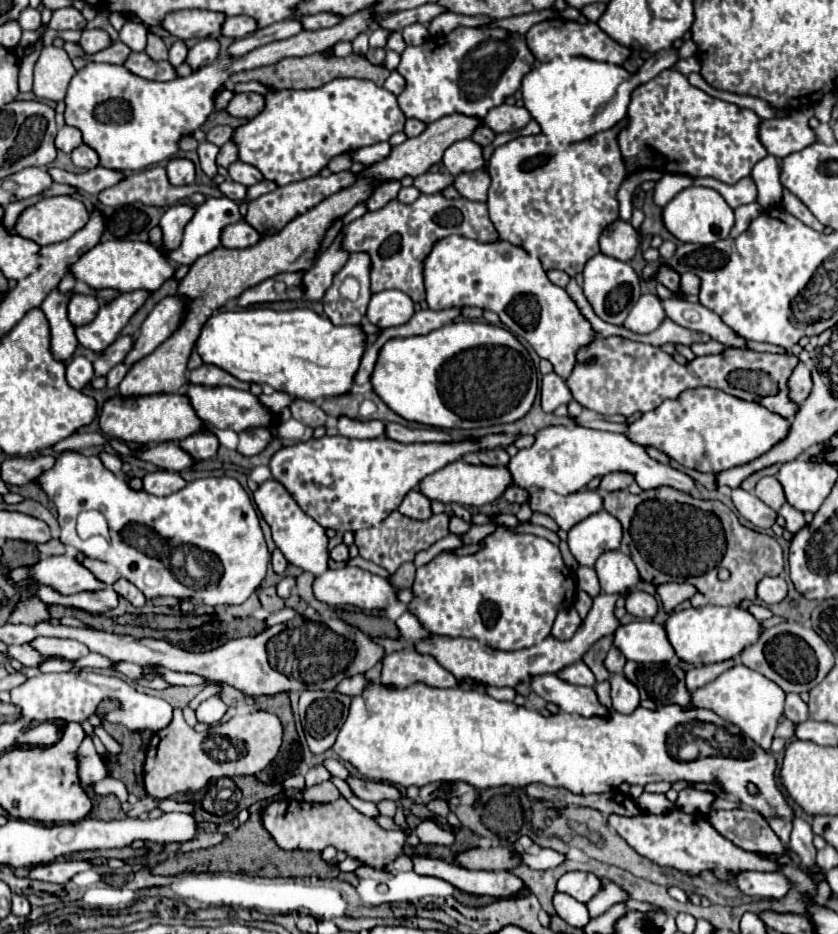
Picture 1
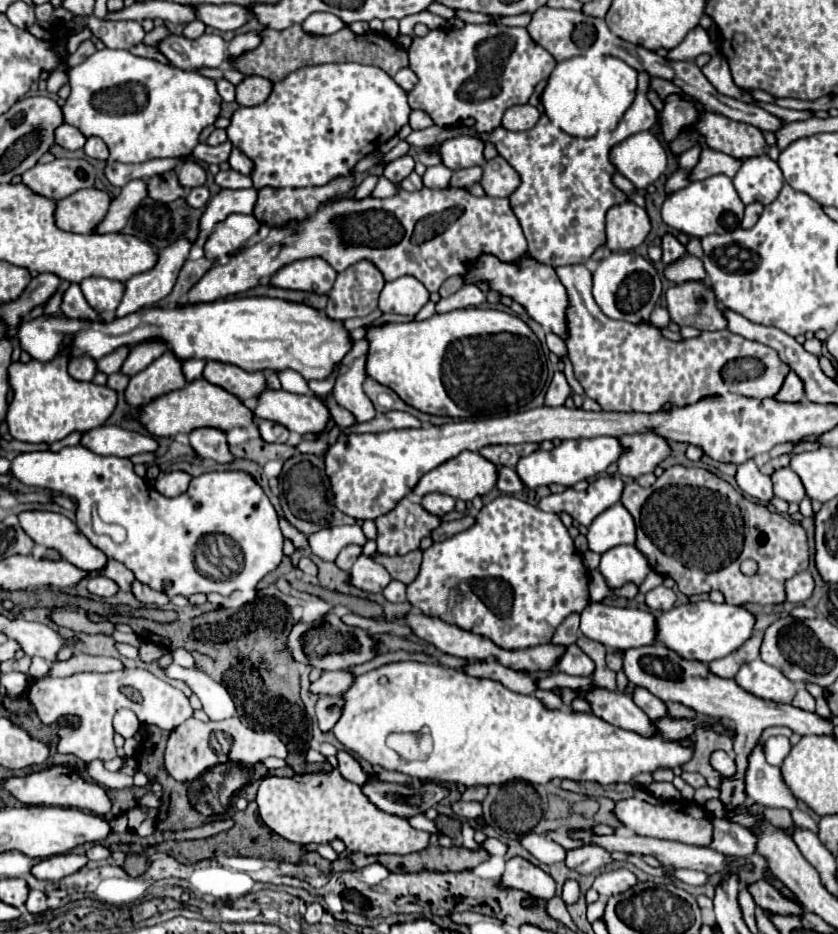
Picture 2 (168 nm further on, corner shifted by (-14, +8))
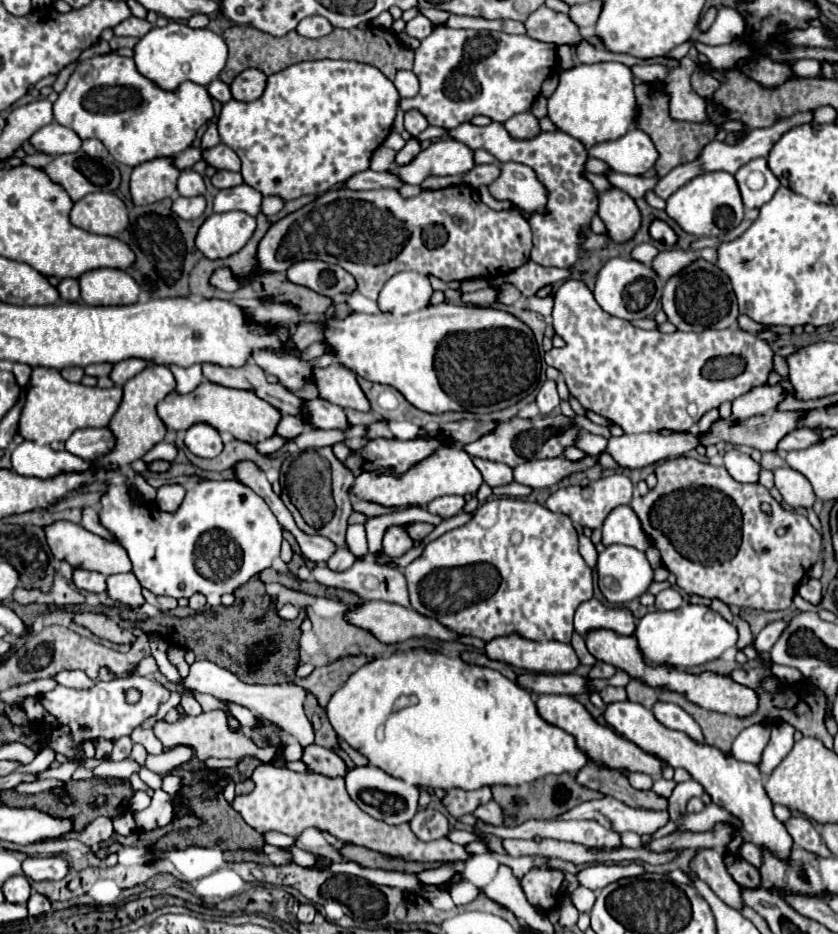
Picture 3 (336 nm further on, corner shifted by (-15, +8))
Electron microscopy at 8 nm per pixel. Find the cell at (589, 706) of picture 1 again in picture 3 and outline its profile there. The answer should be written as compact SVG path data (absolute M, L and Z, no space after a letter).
M632 701L612 703L606 707L604 717L606 717L606 723L614 727L616 733L624 735L628 741L636 743L646 753L660 757L664 763L668 763L672 767L686 769L692 775L692 779L696 779L704 787L704 791L712 797L712 803L724 807L726 811L730 811L738 819L742 819L744 833L748 833L750 839L758 847L766 847L780 859L788 859L790 849L792 849L792 837L786 831L786 827L774 817L772 801L764 791L764 783L762 783L764 779L756 765L740 763L734 757L722 755L716 747L700 745L700 743L692 741L686 733L664 727L662 723L658 723L654 713L646 707L642 707L640 703L632 703Z

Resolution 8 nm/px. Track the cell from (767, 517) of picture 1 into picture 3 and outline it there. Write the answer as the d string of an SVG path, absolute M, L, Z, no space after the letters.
M728 449L724 453L724 467L726 471L740 483L756 483L760 465L740 449Z

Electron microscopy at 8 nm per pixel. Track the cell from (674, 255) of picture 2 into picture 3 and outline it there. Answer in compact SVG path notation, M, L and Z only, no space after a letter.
M660 219L652 221L652 225L650 225L650 237L656 239L656 241L666 243L668 247L672 247L676 243L676 233L672 231L672 227L668 223L664 223Z

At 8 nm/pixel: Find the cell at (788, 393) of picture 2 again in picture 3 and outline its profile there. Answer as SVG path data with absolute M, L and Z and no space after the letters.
M762 385L756 389L750 389L748 393L736 397L732 401L732 417L736 419L748 419L752 415L764 415L774 413L776 405L784 399L784 387L782 385Z

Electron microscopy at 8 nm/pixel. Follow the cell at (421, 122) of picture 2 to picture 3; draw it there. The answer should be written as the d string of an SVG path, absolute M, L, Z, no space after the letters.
M406 111L406 115L404 115L404 127L406 127L406 131L408 131L412 137L416 137L418 133L422 133L422 131L428 127L428 121L426 121L426 117L424 117L422 113L418 113L418 111Z

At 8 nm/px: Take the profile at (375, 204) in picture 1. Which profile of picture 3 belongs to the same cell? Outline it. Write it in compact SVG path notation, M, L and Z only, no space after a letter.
M410 139L410 141L406 141L406 145L398 151L398 155L396 155L396 163L398 165L406 165L406 163L410 163L418 153L420 153L420 141L418 139Z

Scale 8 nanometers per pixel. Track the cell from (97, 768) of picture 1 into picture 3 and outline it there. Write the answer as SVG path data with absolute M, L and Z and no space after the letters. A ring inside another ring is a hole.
M128 677L128 679L114 679L108 683L100 681L90 691L78 691L78 689L68 689L68 687L58 685L54 691L42 695L40 703L44 705L46 711L50 711L62 723L70 725L72 737L76 739L78 745L82 745L84 741L90 741L96 737L106 737L110 741L116 741L122 735L130 735L130 731L136 725L140 725L144 719L154 715L158 707L168 701L168 697L170 697L170 691L162 683L154 679L146 679L146 677ZM128 689L140 691L140 699L136 705L130 705L126 701Z

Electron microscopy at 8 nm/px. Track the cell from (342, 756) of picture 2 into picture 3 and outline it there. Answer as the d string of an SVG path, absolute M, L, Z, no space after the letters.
M320 745L304 747L302 761L304 761L308 771L320 773L320 775L326 775L326 777L344 777L346 771L348 771L344 761L332 749L326 749L326 747L320 747Z

